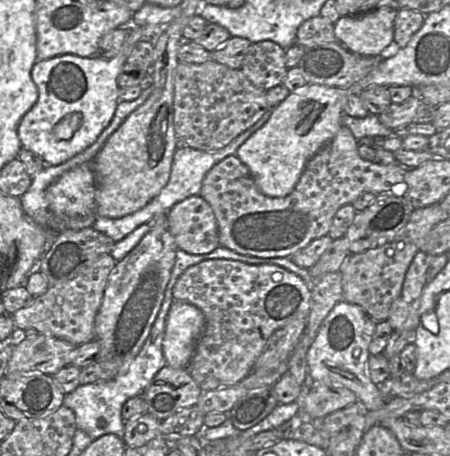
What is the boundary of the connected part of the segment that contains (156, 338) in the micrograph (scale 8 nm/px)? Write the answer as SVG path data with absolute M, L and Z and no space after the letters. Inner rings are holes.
M219 246L210 253L203 255L189 254L181 249L177 249L175 263L172 268L170 280L165 290L164 299L158 313L158 316L151 328L151 332L141 348L138 355L126 367L126 372L117 375L109 381L96 381L93 383L83 384L78 386L71 393L65 394L63 405L70 408L75 414L77 429L84 431L92 440L99 438L105 434L114 434L123 440L124 437L124 424L122 419L122 407L124 403L130 398L138 395L143 395L145 390L151 384L154 376L167 365L166 359L163 354L163 339L165 335L165 326L170 307L174 301L173 288L182 275L182 273L190 266L196 265L204 260L209 259L228 259L241 261L252 265L276 265L282 267L296 275L298 275L308 286L312 287L314 278L309 274L308 269L296 265L289 257L275 257L275 258L261 258L249 255L239 254L226 247ZM103 418L106 420L105 427L98 427L98 420Z

